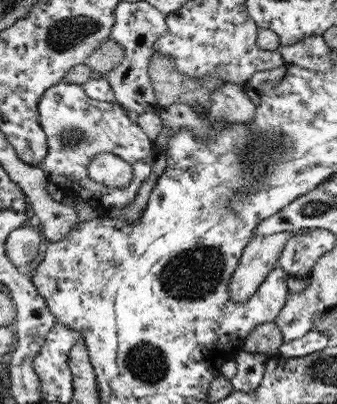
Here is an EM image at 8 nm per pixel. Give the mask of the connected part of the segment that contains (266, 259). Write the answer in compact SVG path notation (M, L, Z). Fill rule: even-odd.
M277 232L265 238L253 238L243 249L238 266L229 281L229 295L236 302L247 301L259 288L265 286L268 279L276 272L276 264L289 242L292 232Z

